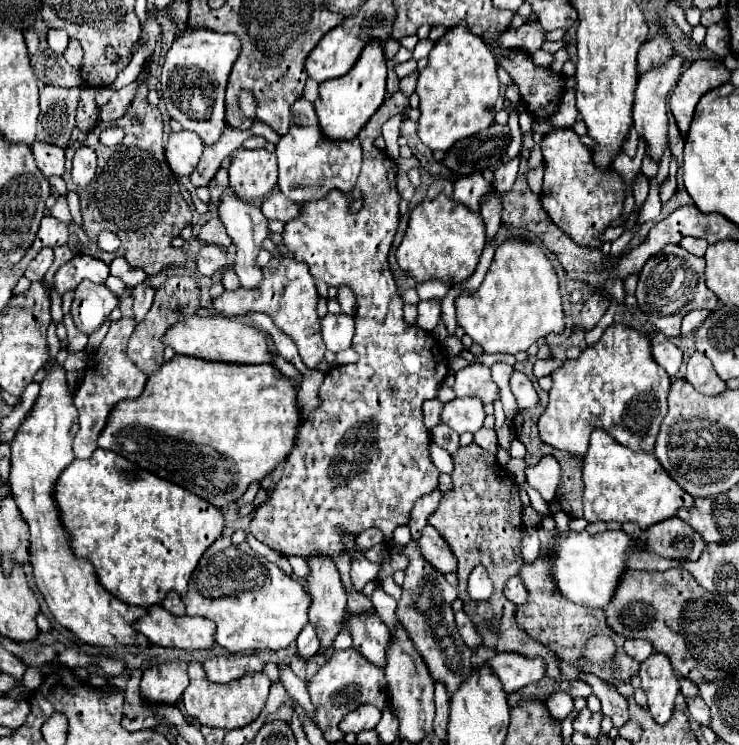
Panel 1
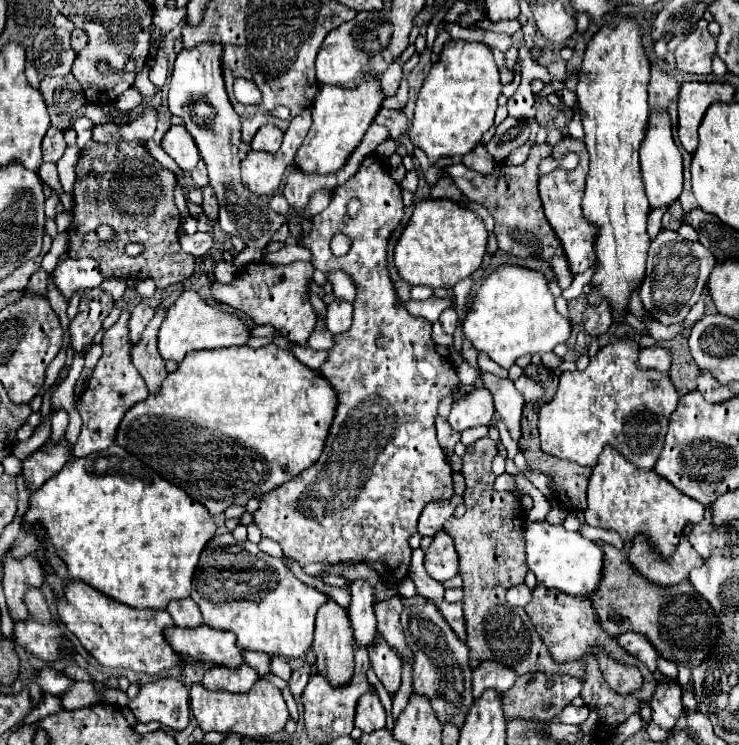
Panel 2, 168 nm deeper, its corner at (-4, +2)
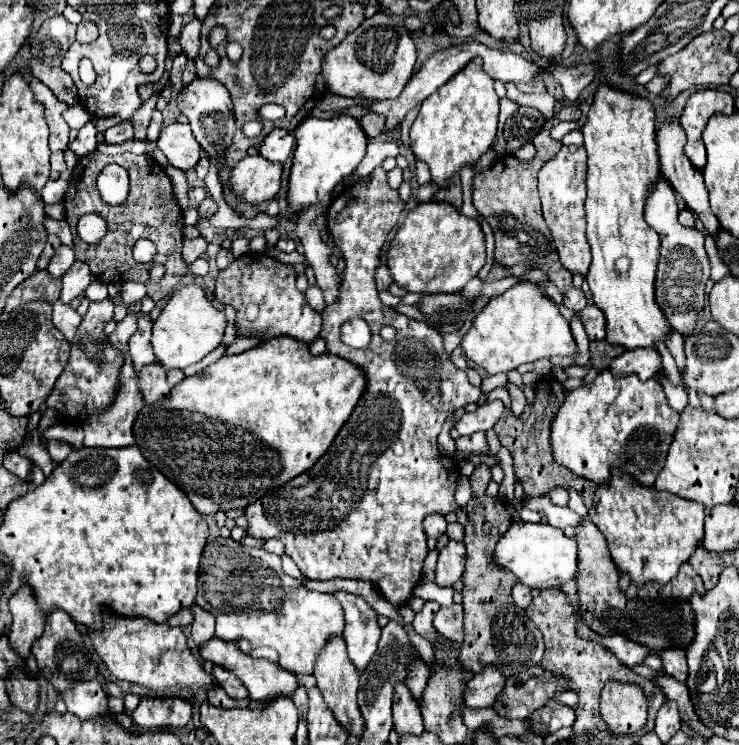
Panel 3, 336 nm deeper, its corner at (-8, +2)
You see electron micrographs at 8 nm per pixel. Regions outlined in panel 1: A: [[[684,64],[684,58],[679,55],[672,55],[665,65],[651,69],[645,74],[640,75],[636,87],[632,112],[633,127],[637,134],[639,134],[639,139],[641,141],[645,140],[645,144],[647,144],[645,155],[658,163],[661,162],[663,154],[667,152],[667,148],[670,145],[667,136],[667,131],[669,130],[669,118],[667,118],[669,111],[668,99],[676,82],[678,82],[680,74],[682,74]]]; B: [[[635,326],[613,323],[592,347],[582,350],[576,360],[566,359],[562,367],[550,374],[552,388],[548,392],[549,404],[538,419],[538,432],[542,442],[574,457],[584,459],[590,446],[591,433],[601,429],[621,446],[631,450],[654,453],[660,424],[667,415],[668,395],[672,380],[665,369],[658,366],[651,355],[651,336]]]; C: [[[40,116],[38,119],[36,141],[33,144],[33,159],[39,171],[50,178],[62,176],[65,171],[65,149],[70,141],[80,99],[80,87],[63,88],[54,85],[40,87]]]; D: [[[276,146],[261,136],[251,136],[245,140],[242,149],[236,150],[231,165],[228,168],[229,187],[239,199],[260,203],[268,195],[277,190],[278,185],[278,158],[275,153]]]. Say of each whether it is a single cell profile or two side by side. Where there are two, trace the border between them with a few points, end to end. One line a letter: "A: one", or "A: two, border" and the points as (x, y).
A: one
B: one
C: two, border (36, 141), (47, 141), (60, 145), (64, 149)
D: two, border (242, 147), (264, 147), (274, 153)

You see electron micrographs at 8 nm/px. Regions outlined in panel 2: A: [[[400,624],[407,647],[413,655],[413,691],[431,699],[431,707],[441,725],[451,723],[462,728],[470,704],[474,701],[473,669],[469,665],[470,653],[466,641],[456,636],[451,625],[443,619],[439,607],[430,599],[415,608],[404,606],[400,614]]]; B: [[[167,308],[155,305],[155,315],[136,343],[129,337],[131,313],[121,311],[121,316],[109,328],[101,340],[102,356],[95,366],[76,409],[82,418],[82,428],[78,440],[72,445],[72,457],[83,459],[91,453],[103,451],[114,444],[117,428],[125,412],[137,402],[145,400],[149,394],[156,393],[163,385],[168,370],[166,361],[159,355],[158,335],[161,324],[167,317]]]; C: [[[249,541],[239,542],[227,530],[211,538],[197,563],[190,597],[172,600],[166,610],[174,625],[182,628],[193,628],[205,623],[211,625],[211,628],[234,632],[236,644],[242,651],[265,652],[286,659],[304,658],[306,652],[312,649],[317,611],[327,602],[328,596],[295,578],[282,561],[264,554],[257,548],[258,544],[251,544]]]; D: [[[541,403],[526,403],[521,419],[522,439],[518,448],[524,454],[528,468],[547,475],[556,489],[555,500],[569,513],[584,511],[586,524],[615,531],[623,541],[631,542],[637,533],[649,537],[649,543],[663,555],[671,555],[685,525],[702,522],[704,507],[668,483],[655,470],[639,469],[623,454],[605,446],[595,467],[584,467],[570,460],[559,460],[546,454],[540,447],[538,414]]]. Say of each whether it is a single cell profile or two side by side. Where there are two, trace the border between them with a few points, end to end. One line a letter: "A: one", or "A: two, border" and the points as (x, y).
A: one
B: two, border (132, 343), (129, 350), (130, 361), (150, 393)
C: two, border (189, 597), (198, 607), (199, 614), (204, 622)
D: two, border (592, 467), (585, 495), (586, 508), (583, 510)

